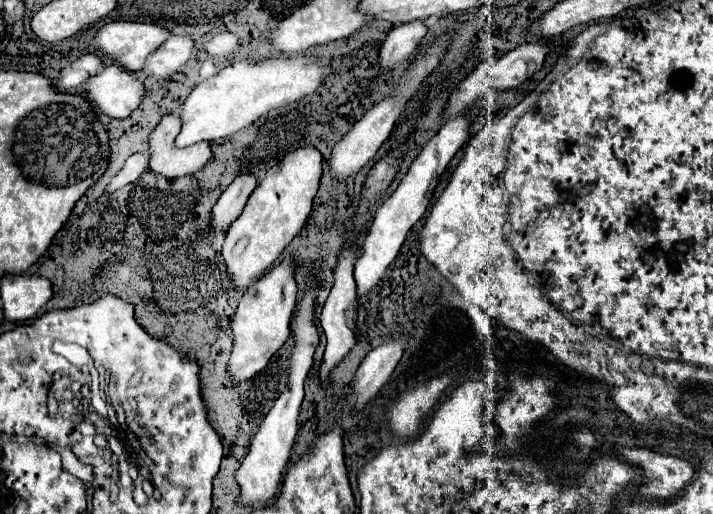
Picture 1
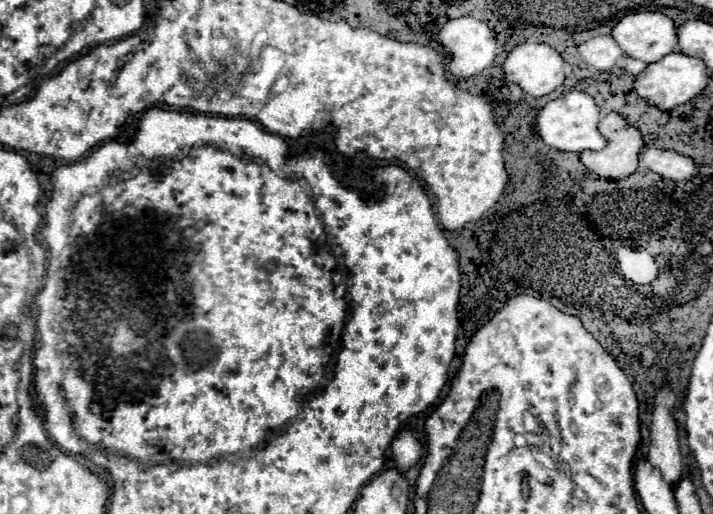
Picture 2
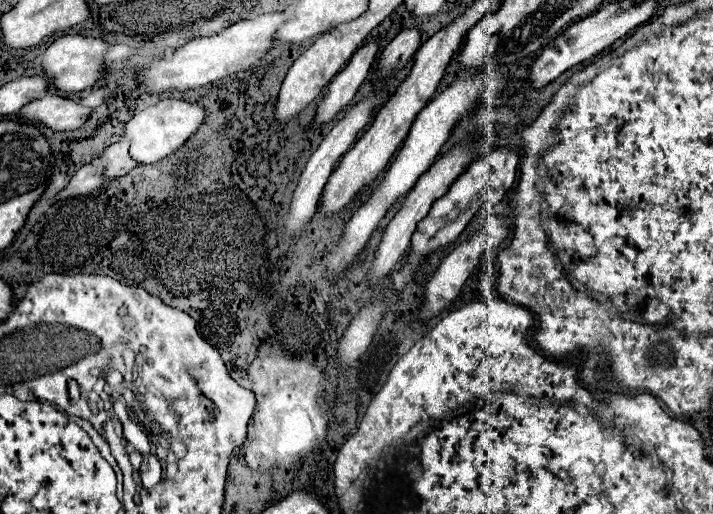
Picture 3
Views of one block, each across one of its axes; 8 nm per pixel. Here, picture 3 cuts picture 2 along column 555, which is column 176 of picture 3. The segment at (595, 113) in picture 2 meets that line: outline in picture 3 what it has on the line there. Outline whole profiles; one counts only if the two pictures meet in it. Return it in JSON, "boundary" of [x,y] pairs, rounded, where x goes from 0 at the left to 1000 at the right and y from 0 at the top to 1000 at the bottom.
{"boundary":[[[224,195],[194,218],[177,245],[174,265],[182,276],[182,304],[194,319],[216,319],[236,300],[241,300],[250,284],[255,284],[286,237],[286,210],[281,202],[258,198],[258,195]]]}

